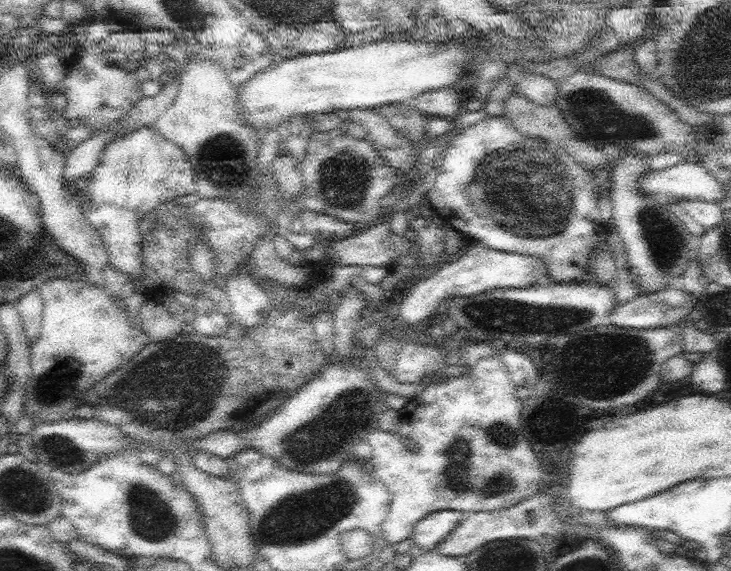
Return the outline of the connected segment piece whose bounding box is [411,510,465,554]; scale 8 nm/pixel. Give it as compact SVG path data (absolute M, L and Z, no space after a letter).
M439 510L435 514L427 514L413 528L413 546L419 548L419 554L431 552L459 526L459 522L463 522L463 518L465 516L459 510Z

